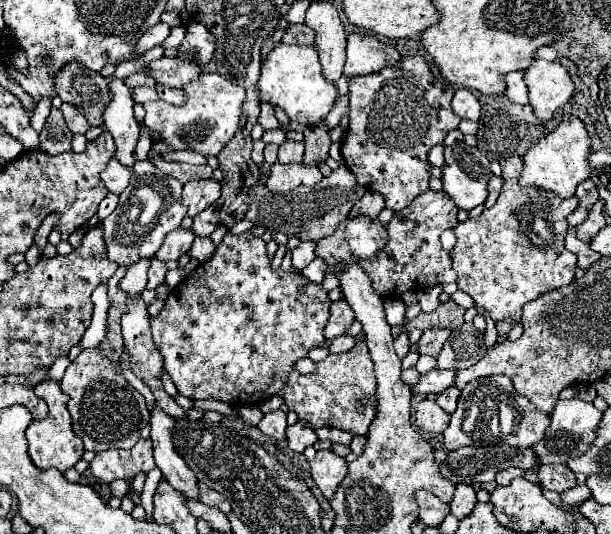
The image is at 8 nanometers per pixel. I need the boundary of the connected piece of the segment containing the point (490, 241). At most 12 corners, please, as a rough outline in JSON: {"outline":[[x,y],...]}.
{"outline":[[500,160],[490,210],[454,228],[458,288],[494,322],[574,280],[562,200]]}

